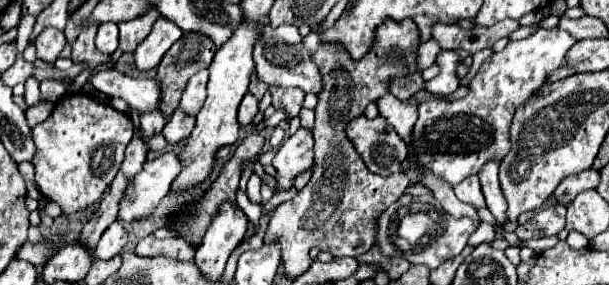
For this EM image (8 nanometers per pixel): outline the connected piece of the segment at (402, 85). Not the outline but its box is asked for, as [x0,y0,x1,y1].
[390,72,426,100]

